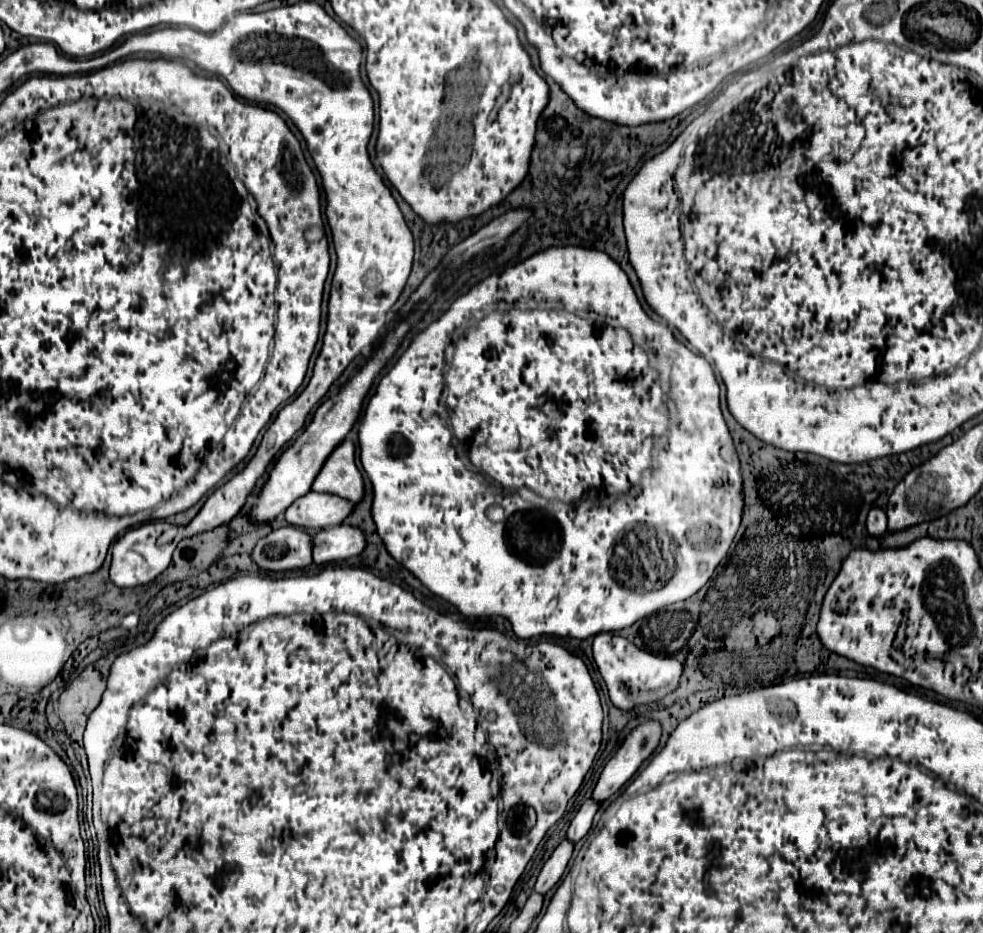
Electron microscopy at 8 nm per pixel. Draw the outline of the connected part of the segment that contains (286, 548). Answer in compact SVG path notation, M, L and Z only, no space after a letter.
M282 527L262 537L250 553L264 571L288 571L306 567L310 559L310 535L298 527Z

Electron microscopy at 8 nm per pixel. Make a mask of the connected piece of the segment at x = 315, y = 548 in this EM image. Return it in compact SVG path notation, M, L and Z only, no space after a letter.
M336 525L312 535L312 559L314 563L342 561L360 555L366 541L360 529L348 525Z

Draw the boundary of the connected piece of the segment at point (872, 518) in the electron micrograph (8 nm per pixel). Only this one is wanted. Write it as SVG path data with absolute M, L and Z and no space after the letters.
M872 507L868 513L868 521L866 521L870 535L882 535L886 531L886 525L888 525L886 511L882 507Z

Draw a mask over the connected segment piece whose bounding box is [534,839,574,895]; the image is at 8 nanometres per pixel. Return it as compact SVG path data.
M566 839L554 849L554 853L544 863L544 867L542 867L540 875L538 875L538 881L534 885L536 893L546 895L560 881L566 865L568 865L568 861L572 857L572 849L574 849L574 845L570 845L570 841L566 841Z

